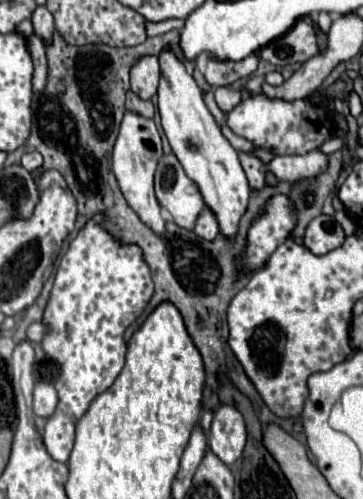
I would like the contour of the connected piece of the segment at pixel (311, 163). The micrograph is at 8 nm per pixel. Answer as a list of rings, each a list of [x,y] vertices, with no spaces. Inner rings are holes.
[[[311,151],[307,155],[283,155],[265,163],[265,171],[273,173],[279,181],[295,183],[301,179],[319,177],[329,165],[329,157],[323,151]]]

